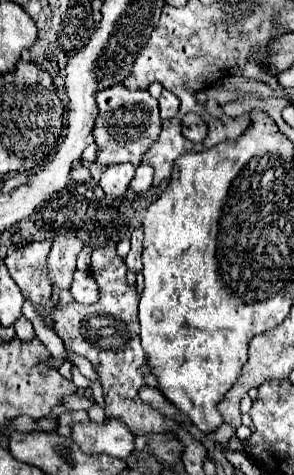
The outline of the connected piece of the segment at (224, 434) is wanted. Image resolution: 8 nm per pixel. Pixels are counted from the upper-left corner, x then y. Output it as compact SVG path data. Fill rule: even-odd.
M222 424L222 426L218 426L216 428L216 432L212 434L212 438L218 442L218 444L222 444L222 446L226 446L226 442L232 438L236 434L236 430L232 428L232 426L228 426L228 424Z

